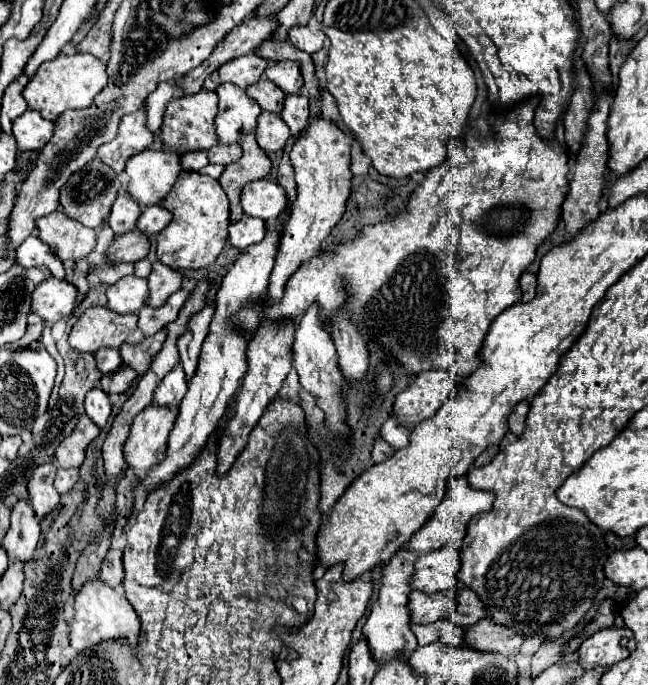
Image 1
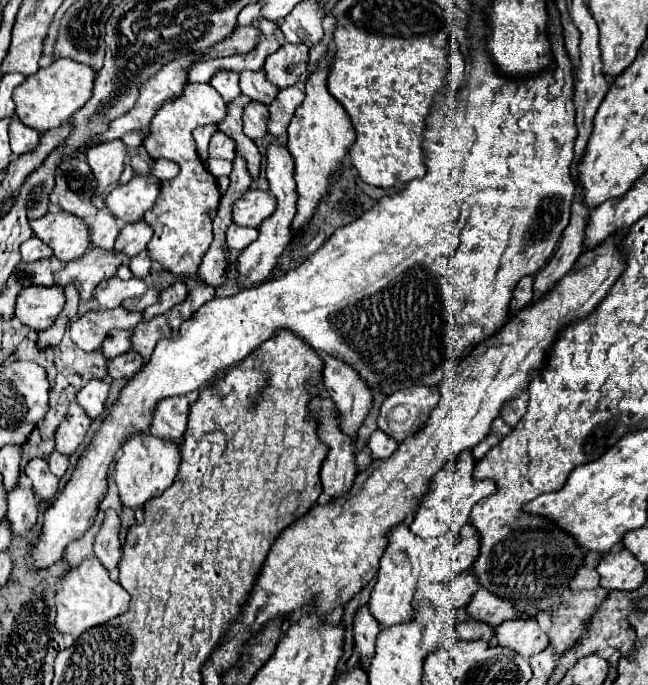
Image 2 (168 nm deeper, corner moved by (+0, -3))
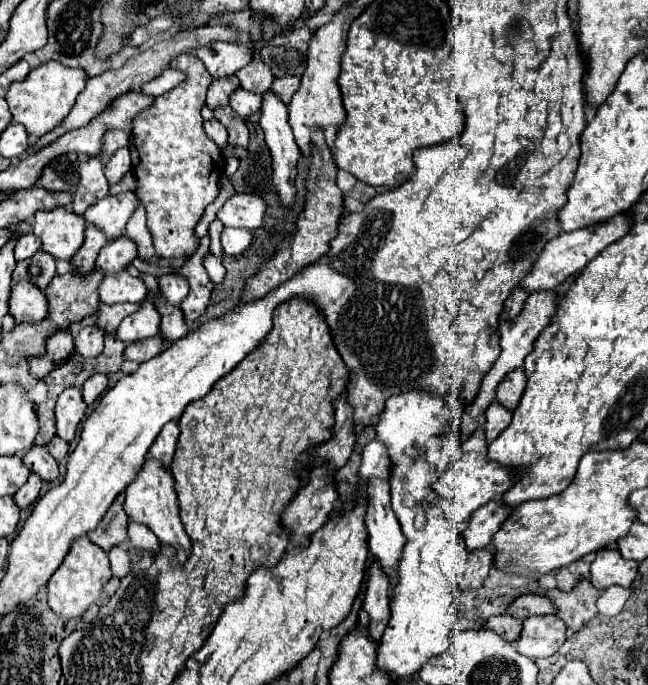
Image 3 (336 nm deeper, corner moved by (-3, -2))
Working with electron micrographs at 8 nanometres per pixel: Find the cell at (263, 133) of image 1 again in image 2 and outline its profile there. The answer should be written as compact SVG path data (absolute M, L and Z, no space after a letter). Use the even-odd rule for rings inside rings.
M251 102L243 112L243 120L245 120L243 130L251 140L259 140L259 138L267 136L267 122L269 122L267 106Z

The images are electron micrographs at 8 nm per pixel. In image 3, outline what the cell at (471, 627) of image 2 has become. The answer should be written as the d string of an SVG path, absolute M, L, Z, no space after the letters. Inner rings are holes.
M500 615L500 617L490 619L490 623L486 623L486 627L496 631L498 635L502 635L506 641L516 641L522 631L522 619L518 619L514 615Z

